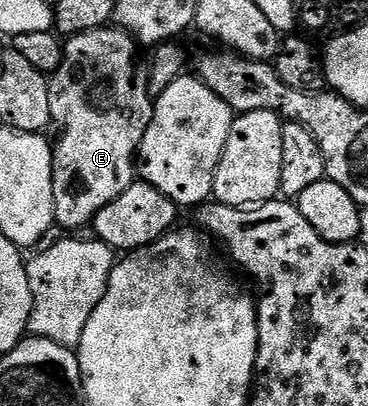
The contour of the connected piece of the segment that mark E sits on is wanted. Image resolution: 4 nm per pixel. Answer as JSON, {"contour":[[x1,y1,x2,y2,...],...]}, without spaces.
{"contour":[[119,27,91,29,64,41,64,58,58,71,51,74,50,115,56,129,52,151,52,182,54,183,54,215,56,225,64,229,91,226,98,211,106,203,114,203,138,177,137,157,146,127,150,127,153,94,148,92,148,74,136,62,138,42]]}

